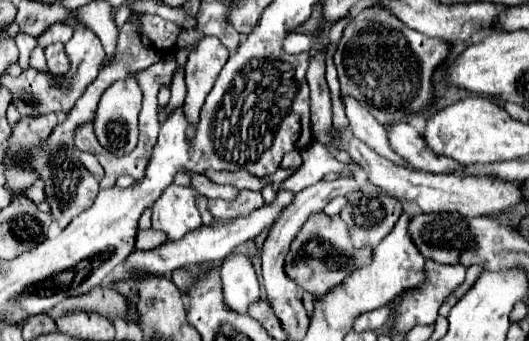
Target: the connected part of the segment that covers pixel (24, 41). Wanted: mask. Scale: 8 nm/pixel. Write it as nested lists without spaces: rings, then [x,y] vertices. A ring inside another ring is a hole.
[[[18,34],[18,36],[16,36],[16,46],[18,46],[18,50],[20,50],[18,64],[20,64],[22,68],[28,68],[28,66],[30,66],[30,64],[28,64],[30,54],[32,54],[32,50],[36,48],[36,38],[32,38],[32,36],[28,36],[28,34]]]

